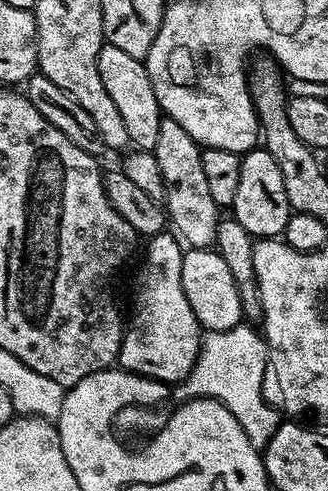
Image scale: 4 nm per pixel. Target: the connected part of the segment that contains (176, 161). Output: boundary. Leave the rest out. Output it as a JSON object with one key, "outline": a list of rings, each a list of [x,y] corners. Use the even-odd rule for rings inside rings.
{"outline":[[[168,117],[162,118],[153,156],[155,161],[159,161],[159,173],[163,177],[163,189],[165,190],[163,210],[172,230],[189,247],[213,247],[217,241],[219,208],[211,197],[203,174],[201,153],[202,148],[191,137],[191,133],[187,133],[187,129],[179,125],[179,121]]]}

